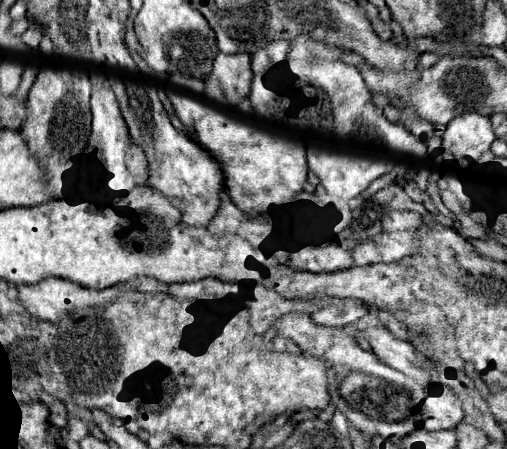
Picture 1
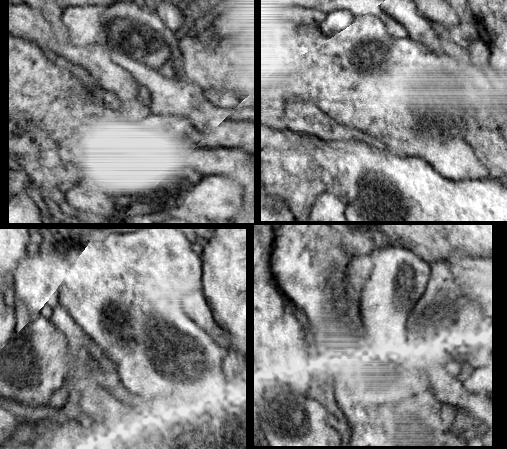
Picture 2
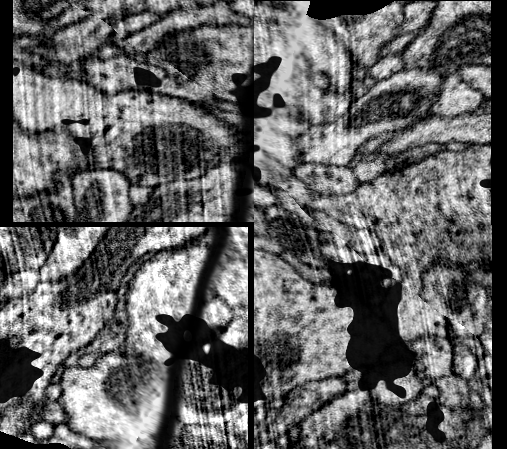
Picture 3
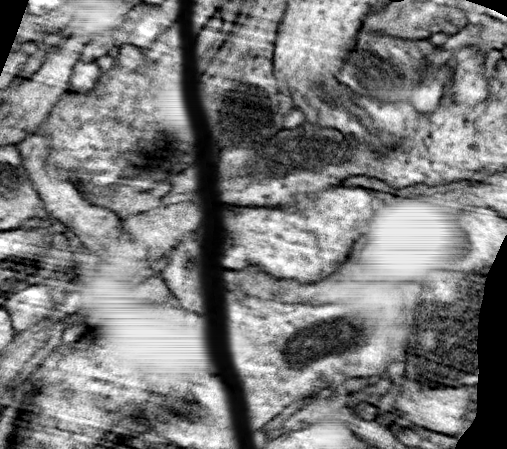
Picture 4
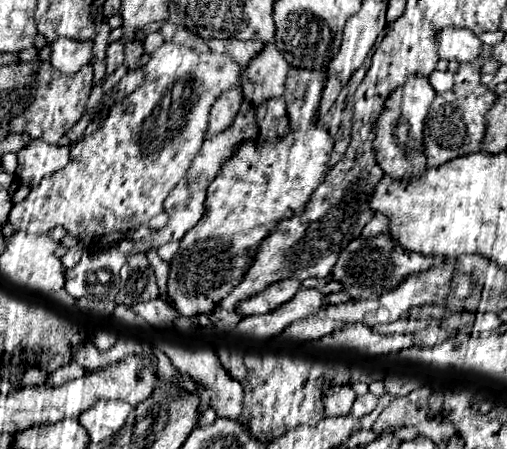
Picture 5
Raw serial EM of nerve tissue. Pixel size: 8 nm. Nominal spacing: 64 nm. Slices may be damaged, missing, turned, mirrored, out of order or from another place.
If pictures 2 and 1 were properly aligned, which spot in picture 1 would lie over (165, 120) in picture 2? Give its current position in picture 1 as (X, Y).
(339, 319)

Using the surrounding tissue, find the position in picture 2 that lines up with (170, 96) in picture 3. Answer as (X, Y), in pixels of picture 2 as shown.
(399, 150)

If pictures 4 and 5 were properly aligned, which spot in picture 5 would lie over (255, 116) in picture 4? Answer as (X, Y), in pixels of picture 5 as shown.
(368, 259)

